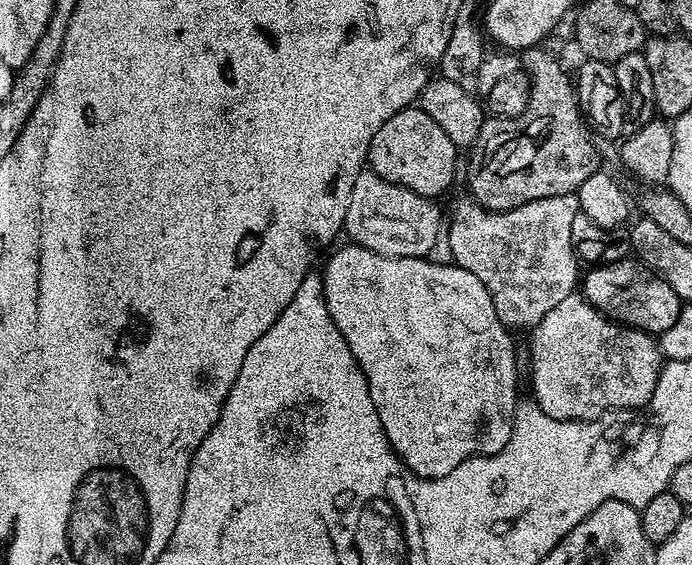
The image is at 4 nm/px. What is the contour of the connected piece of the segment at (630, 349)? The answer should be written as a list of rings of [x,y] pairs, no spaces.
[[[583,294],[562,298],[531,329],[534,403],[550,418],[595,420],[613,410],[643,408],[660,377],[662,353],[649,333],[603,316]]]

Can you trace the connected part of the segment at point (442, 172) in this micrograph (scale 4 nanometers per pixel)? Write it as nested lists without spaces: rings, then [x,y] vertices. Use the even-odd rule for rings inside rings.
[[[409,106],[394,114],[394,118],[386,121],[382,130],[374,134],[367,163],[371,171],[386,182],[400,184],[419,196],[437,198],[451,186],[456,176],[456,156],[458,150],[454,142],[446,138],[446,130],[442,130],[442,126],[419,106]]]

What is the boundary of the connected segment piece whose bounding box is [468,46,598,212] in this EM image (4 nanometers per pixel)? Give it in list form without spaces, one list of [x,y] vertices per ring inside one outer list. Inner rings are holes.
[[[537,46],[534,48],[525,48],[519,53],[520,62],[523,71],[527,72],[529,80],[532,85],[530,86],[530,94],[528,95],[528,108],[519,118],[505,132],[496,132],[488,141],[483,141],[484,149],[480,152],[480,157],[472,156],[468,160],[468,188],[470,191],[471,199],[476,203],[488,209],[489,212],[509,212],[518,206],[522,206],[526,202],[534,202],[542,198],[554,198],[555,196],[570,196],[576,193],[582,186],[582,182],[586,182],[586,178],[590,178],[590,174],[598,171],[598,161],[596,159],[596,140],[593,133],[586,127],[586,121],[580,114],[580,101],[576,98],[574,89],[574,80],[571,75],[567,76],[564,73],[564,68],[551,56],[550,53],[544,49],[544,46]]]

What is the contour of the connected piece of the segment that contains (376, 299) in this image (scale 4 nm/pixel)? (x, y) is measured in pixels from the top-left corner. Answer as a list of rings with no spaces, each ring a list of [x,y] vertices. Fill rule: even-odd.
[[[345,243],[345,248],[340,248],[324,264],[322,279],[324,282],[324,305],[338,330],[346,338],[350,350],[356,359],[356,365],[362,370],[366,378],[366,386],[370,390],[370,398],[374,402],[374,410],[378,410],[378,418],[382,422],[382,430],[388,439],[388,445],[393,452],[403,460],[416,476],[422,476],[426,480],[437,480],[439,476],[450,474],[454,466],[466,462],[471,456],[493,456],[510,442],[512,425],[518,411],[518,399],[516,400],[516,348],[510,337],[509,329],[498,318],[494,310],[494,302],[470,274],[470,270],[457,268],[455,263],[435,264],[434,261],[418,256],[383,256],[374,250],[366,250],[360,244]]]

